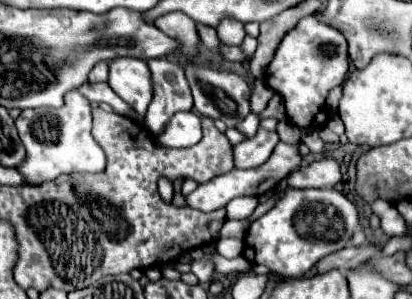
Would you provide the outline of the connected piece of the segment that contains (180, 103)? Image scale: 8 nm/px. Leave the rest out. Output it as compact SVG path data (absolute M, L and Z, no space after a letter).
M149 59L147 63L153 75L153 101L145 115L145 127L157 137L177 111L193 107L193 97L179 63L167 59Z

